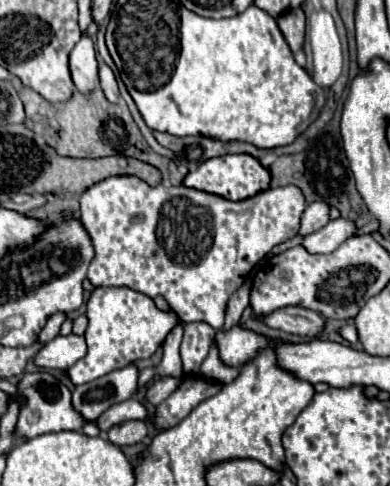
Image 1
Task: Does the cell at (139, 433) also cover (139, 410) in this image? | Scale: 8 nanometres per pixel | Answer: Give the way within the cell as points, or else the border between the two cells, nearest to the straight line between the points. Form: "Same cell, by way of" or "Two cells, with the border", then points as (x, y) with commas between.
Two cells, with the border (107, 434), (107, 432), (112, 427), (114, 427), (114, 425), (119, 425), (120, 423), (131, 420), (146, 421)

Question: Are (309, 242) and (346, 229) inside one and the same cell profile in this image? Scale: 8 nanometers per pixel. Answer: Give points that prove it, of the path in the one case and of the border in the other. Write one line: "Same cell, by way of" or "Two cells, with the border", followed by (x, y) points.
Same cell, by way of (328, 231)

